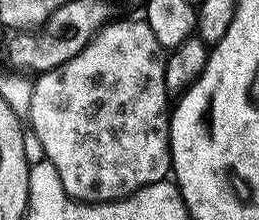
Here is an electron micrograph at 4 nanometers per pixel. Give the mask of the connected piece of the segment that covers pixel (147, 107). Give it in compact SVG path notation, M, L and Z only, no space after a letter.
M112 20L106 26L102 26L94 36L65 64L53 68L49 72L38 75L34 79L35 87L31 90L31 126L35 129L35 138L39 141L39 146L43 149L42 157L57 168L57 176L65 188L65 192L70 198L77 202L94 204L97 202L117 202L120 198L128 198L130 194L135 194L141 188L149 184L157 184L164 181L172 173L171 169L171 116L169 113L169 102L167 98L169 91L165 88L165 64L167 54L165 47L153 36L153 28L145 20L139 22L118 22Z

